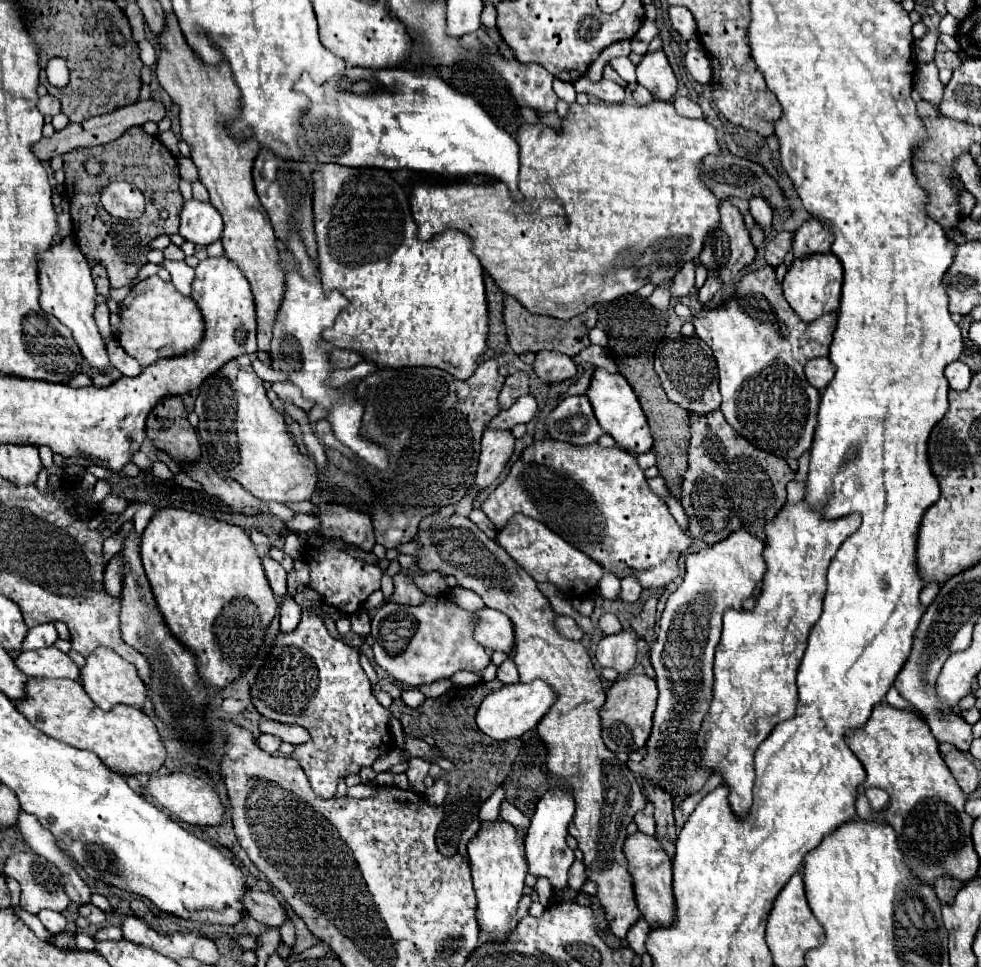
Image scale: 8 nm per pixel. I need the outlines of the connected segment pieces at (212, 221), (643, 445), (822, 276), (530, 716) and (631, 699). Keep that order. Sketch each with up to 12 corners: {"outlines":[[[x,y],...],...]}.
{"outlines":[[[185,200],[179,234],[199,246],[221,238],[211,202]],[[597,368],[587,398],[617,446],[649,452],[639,400],[621,374]],[[837,256],[793,260],[783,294],[803,322],[839,310]],[[545,680],[503,686],[475,720],[493,740],[519,738],[555,704]],[[649,676],[615,682],[601,710],[611,752],[645,746],[657,704]]]}

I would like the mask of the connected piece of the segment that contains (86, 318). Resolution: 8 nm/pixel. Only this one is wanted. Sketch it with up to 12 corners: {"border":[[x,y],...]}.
{"border":[[73,236],[39,256],[41,308],[109,370],[95,282]]}

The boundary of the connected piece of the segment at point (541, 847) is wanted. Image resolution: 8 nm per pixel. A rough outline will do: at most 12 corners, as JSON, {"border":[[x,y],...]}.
{"border":[[547,790],[525,838],[533,876],[565,890],[575,862],[565,844],[575,800]]}

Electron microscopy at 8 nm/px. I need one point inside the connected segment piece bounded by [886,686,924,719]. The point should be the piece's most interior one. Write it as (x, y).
(893, 697)

